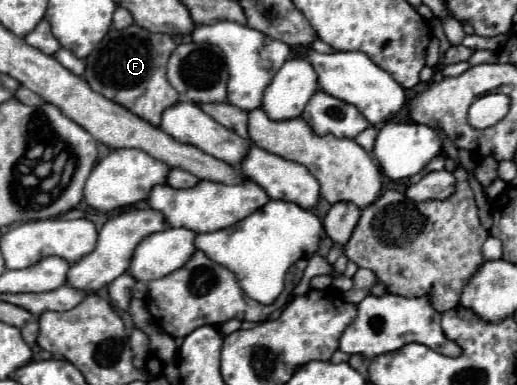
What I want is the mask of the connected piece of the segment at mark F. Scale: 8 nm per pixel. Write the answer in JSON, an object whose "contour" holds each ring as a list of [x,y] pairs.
{"contour":[[[137,24],[125,28],[123,32],[109,30],[91,56],[85,58],[85,80],[97,94],[115,104],[121,104],[149,124],[159,126],[161,114],[179,102],[179,94],[175,88],[171,88],[171,84],[167,84],[165,78],[165,66],[173,50],[175,42],[169,34],[151,34]]]}

